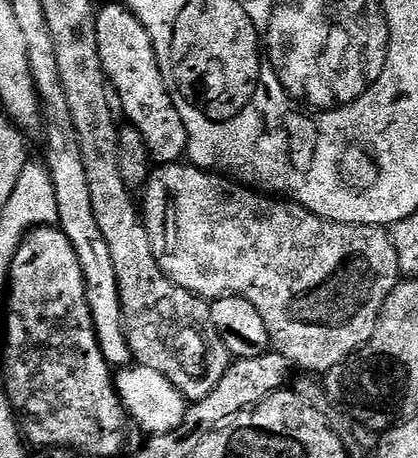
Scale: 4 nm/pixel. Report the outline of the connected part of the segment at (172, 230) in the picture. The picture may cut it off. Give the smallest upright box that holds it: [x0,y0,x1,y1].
[140,162,400,373]

